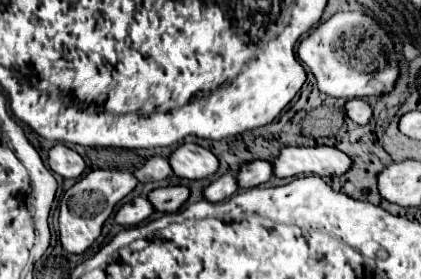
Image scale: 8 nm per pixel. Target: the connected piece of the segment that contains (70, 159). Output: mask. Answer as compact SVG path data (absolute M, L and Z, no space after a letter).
M56 144L54 148L50 148L48 164L50 170L60 174L62 178L78 178L86 168L82 156L64 144Z

